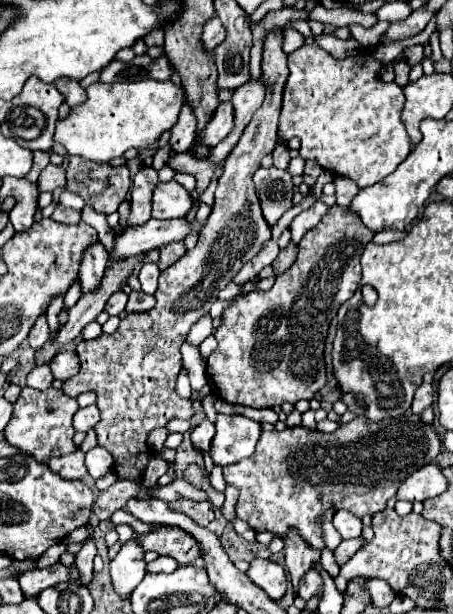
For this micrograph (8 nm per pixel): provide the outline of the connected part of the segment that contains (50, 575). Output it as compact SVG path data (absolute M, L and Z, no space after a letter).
M55 564L51 568L43 568L43 570L27 570L23 574L17 576L21 590L25 590L27 598L37 596L41 590L61 584L61 582L79 582L79 574L77 570L67 570L63 564Z

